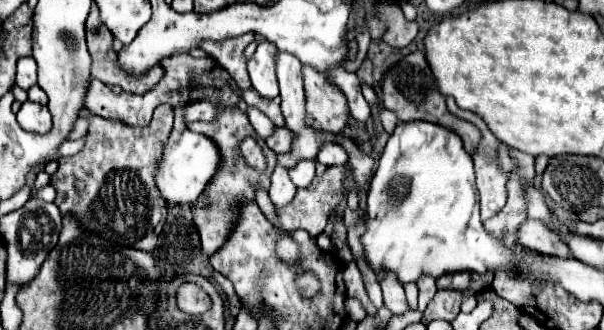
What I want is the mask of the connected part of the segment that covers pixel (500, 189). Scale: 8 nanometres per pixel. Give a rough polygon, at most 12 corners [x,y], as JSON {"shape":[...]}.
{"shape":[[449,111],[481,131],[473,153],[481,219],[507,201],[509,175],[499,165],[499,141],[475,113]]}

